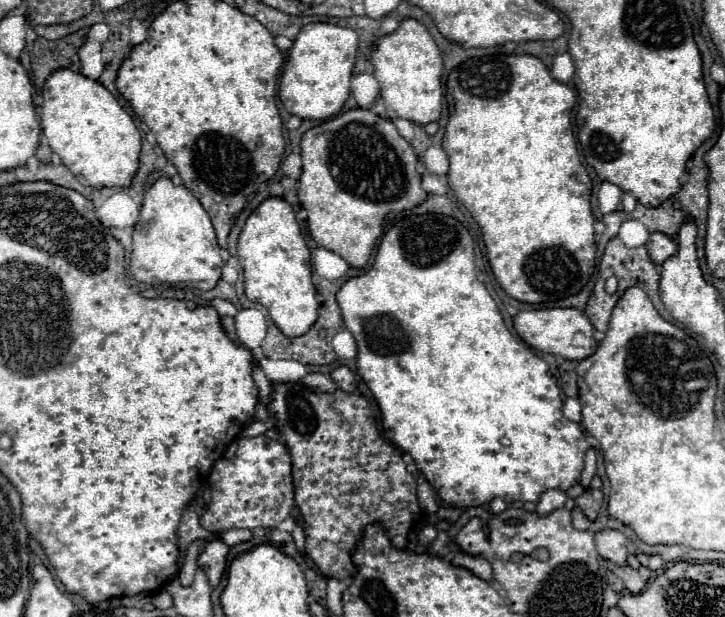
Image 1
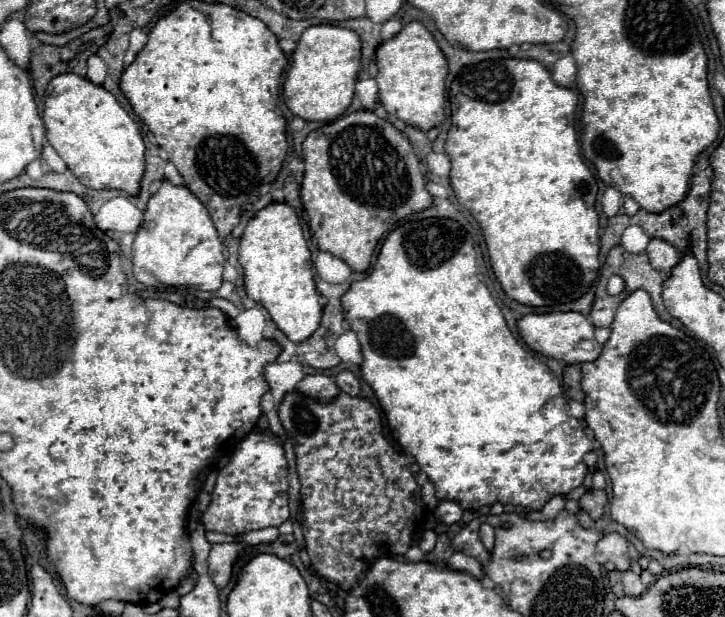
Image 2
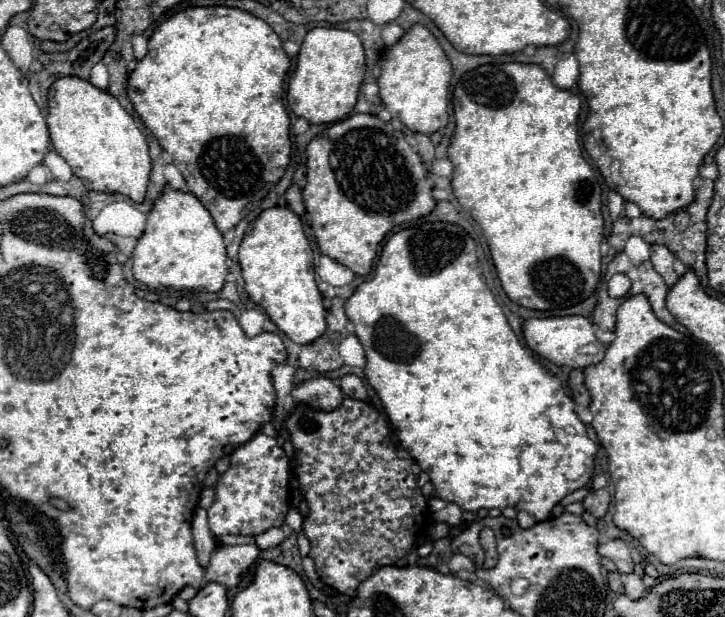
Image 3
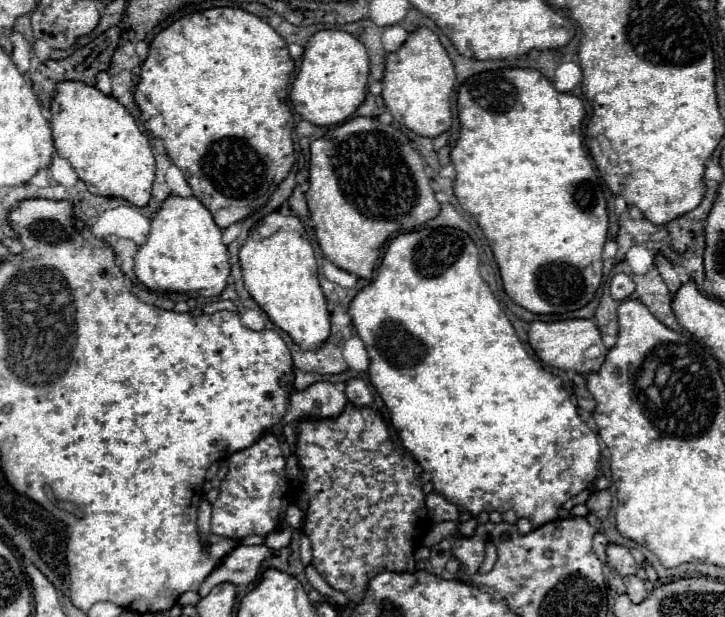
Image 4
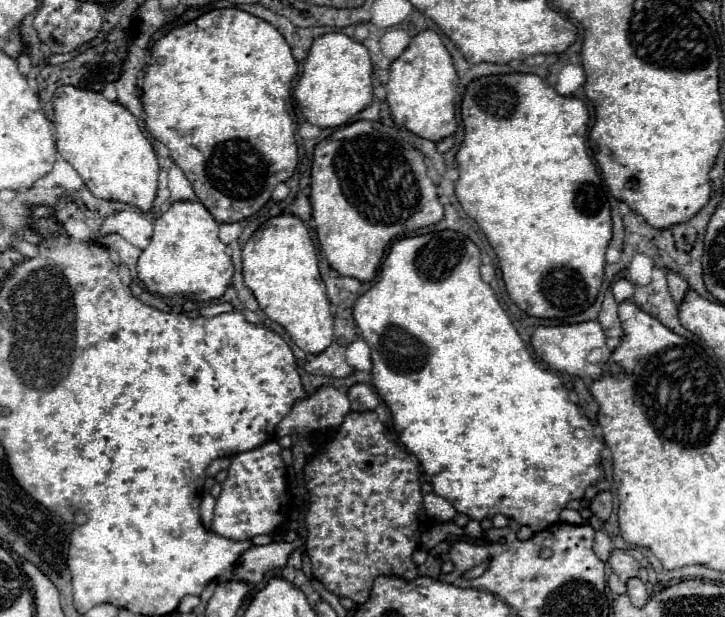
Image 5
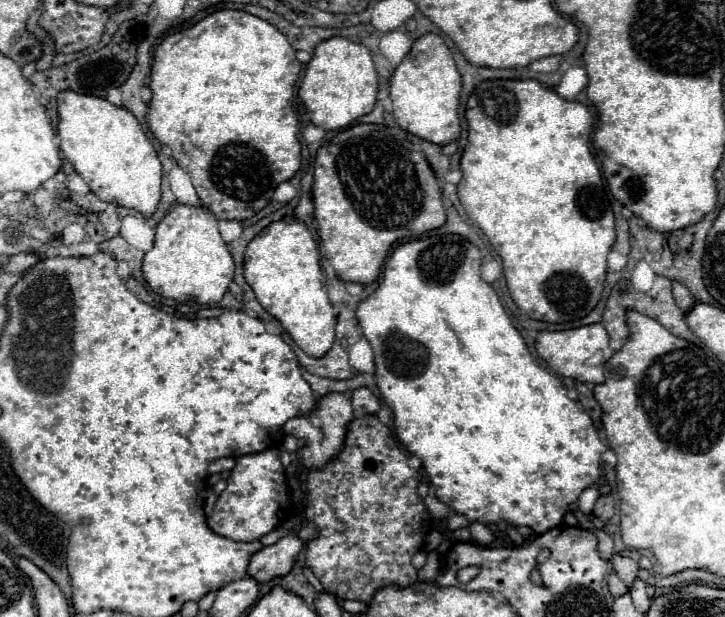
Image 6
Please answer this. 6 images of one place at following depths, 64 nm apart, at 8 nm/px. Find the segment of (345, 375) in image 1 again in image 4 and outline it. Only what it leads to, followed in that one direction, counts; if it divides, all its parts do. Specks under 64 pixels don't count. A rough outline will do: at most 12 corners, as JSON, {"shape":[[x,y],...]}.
{"shape":[[352,378],[344,388],[356,408],[372,404],[370,388],[364,380]]}

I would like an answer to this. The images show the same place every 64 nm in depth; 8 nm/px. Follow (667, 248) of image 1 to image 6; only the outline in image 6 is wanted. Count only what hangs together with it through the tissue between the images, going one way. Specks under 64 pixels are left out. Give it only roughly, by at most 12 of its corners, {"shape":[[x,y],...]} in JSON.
{"shape":[[672,282],[674,300],[680,310],[688,310],[694,304],[690,290]]}

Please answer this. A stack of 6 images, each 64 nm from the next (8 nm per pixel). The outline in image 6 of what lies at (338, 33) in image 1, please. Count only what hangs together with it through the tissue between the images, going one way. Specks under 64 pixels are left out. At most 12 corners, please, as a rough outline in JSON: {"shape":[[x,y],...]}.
{"shape":[[364,44],[316,46],[298,88],[310,122],[344,130],[372,112]]}

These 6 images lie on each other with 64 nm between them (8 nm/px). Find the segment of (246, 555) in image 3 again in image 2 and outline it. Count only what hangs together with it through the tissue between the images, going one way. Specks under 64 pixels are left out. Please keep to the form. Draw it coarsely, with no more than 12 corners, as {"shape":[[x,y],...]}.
{"shape":[[212,544],[208,554],[210,578],[224,588],[240,544]]}

